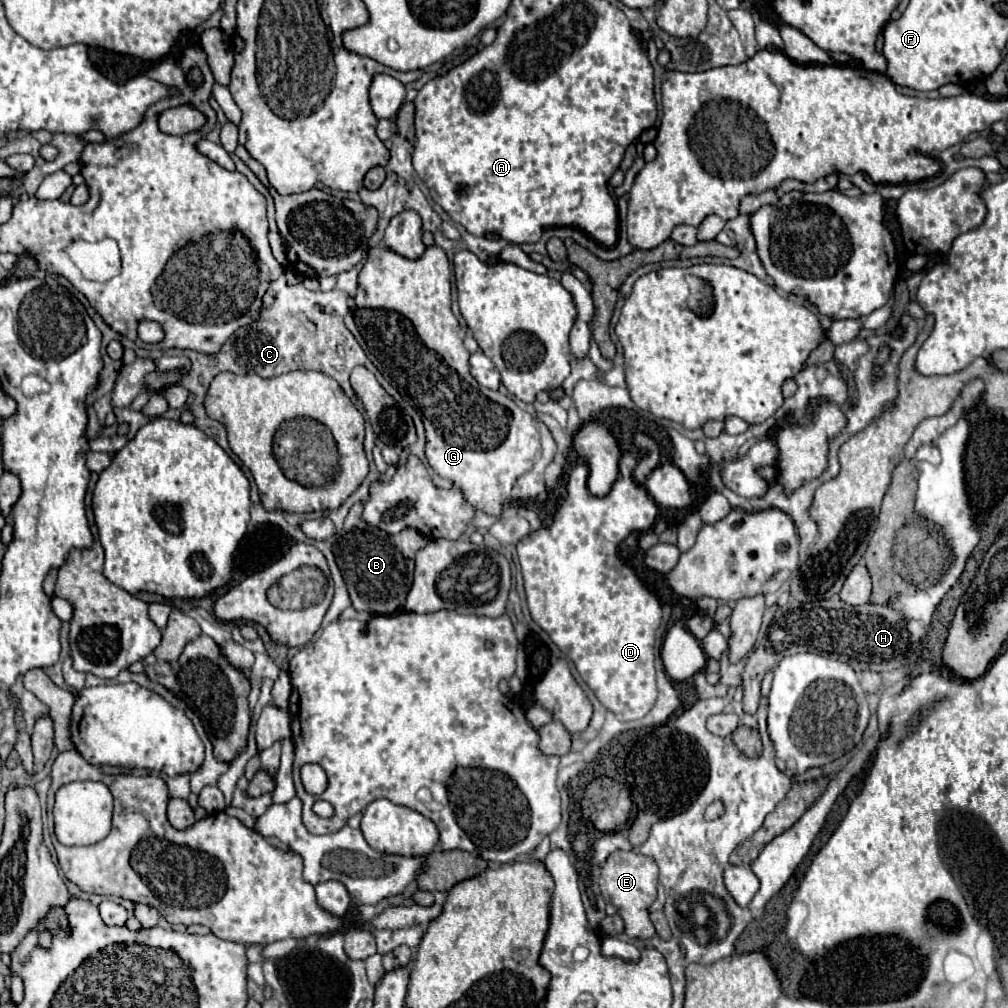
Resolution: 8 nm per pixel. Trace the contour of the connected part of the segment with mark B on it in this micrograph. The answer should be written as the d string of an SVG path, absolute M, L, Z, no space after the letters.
M357 503L351 507L345 527L339 533L339 547L335 545L335 561L341 569L341 575L347 583L353 607L357 611L365 609L369 613L389 615L403 607L405 597L409 593L411 581L413 581L413 559L415 553L429 543L427 537L423 537L415 529L403 529L397 535L389 535L361 517L363 505Z

